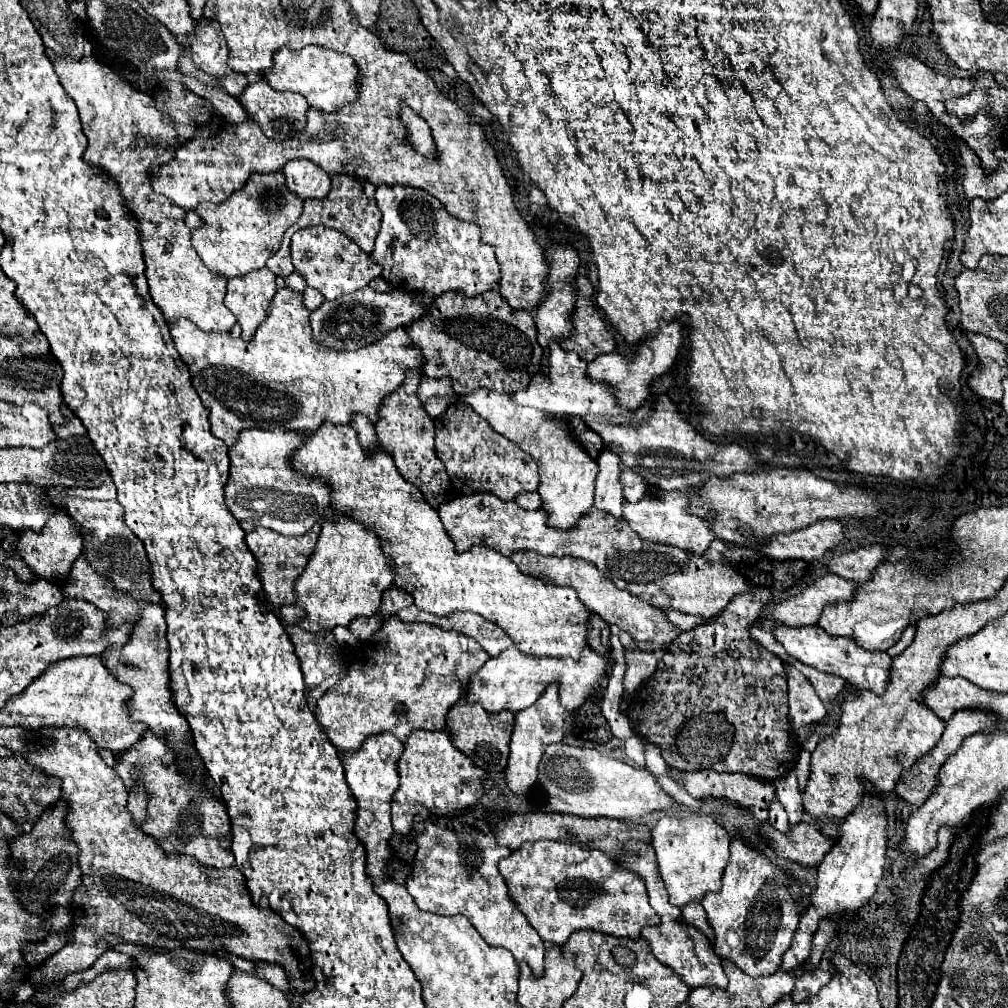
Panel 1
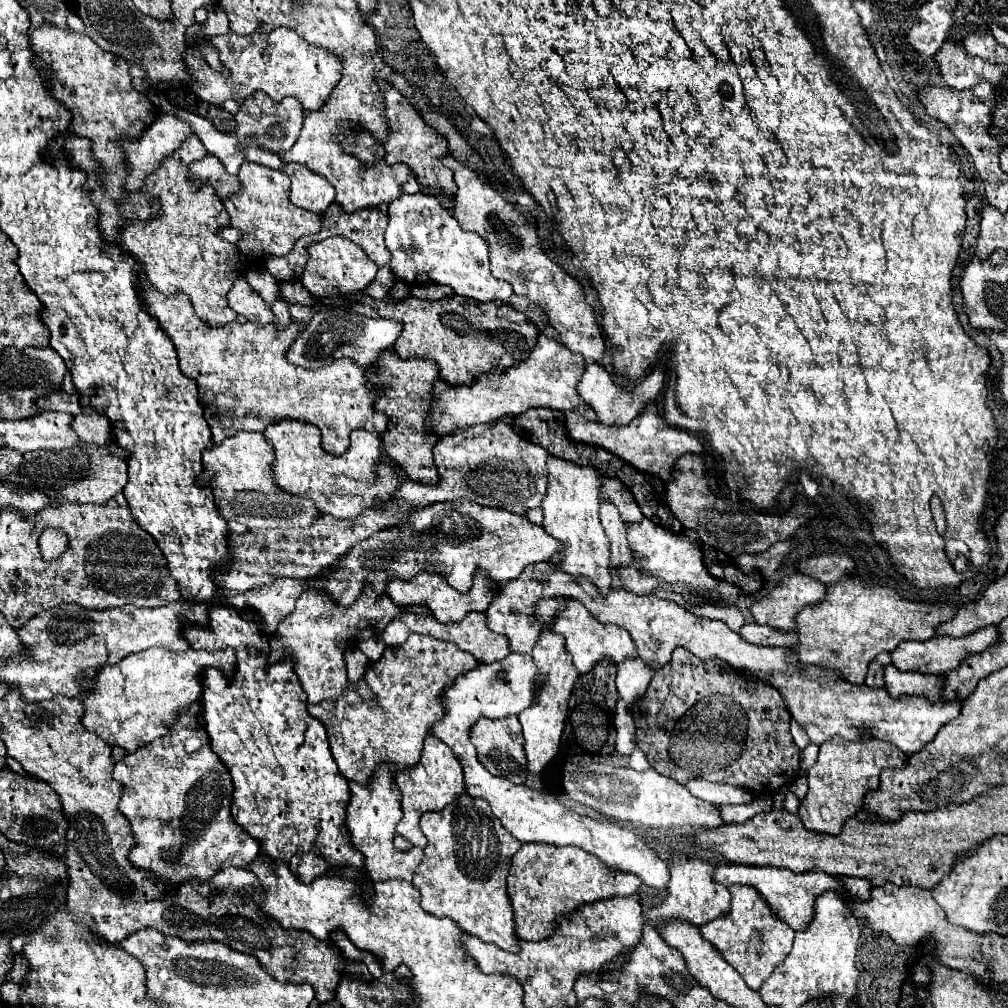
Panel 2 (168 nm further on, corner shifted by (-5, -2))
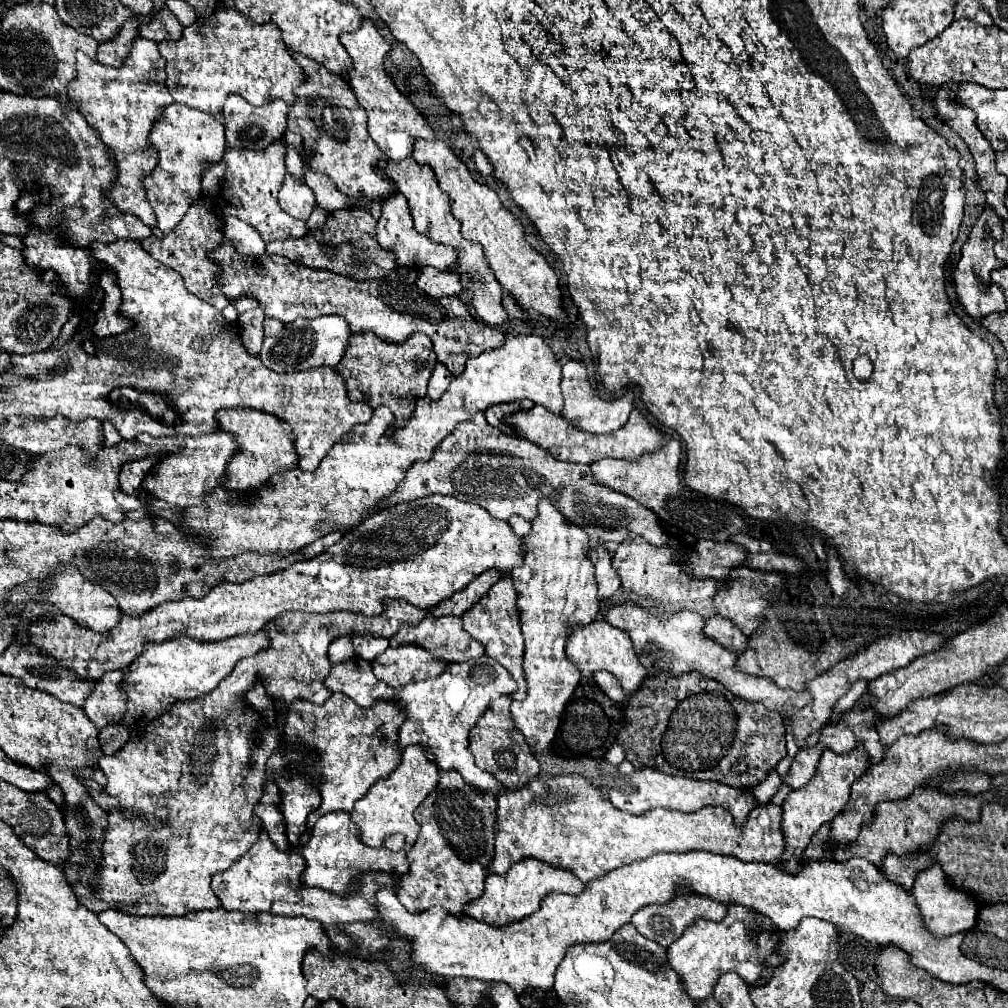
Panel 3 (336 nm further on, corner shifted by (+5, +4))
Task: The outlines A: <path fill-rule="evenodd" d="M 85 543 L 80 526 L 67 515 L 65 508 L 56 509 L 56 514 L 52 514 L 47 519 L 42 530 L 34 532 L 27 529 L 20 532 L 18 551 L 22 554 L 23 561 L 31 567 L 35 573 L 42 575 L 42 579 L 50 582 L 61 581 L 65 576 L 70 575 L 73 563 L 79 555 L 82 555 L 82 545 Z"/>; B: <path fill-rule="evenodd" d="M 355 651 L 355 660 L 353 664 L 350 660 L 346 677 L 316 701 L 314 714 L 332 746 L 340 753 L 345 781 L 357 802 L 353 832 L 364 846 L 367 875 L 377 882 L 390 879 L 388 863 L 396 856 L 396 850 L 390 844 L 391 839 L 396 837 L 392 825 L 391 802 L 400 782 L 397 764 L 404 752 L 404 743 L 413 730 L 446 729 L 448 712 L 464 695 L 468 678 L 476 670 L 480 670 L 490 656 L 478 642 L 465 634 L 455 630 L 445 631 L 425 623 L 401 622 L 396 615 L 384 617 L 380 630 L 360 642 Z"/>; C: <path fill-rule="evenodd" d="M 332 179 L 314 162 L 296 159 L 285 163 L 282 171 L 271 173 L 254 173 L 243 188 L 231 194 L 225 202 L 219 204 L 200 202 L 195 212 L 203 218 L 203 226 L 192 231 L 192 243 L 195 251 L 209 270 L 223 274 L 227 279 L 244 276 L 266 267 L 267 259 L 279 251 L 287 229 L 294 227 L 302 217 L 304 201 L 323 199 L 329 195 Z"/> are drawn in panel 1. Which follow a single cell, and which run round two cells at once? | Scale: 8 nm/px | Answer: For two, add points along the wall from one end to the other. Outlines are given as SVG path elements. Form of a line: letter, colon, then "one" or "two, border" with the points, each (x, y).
A: one
B: two, border (403, 743), (390, 732), (377, 733), (370, 736), (357, 751), (340, 753)
C: two, border (282, 171), (286, 187), (304, 200)

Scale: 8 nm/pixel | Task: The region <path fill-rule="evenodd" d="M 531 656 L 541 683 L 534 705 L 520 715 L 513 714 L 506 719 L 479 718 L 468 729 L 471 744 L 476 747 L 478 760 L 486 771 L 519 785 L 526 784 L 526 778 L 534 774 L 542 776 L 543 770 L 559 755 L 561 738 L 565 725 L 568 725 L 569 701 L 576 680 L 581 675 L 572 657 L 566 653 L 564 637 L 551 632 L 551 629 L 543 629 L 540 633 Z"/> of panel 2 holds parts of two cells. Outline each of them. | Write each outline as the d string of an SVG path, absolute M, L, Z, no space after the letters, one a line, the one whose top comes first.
M543 629L540 633L531 656L536 664L537 679L540 680L541 690L537 693L534 705L517 717L522 724L526 769L530 777L534 774L540 777L549 763L556 760L559 755L561 738L565 725L568 725L569 701L581 672L574 666L572 657L566 653L564 637L551 632L551 629Z
M516 715L507 716L506 719L479 718L473 726L468 729L469 738L473 747L476 747L477 757L486 771L492 776L505 778L519 785L526 784L530 778L526 769L526 758L523 750L523 730L519 718Z

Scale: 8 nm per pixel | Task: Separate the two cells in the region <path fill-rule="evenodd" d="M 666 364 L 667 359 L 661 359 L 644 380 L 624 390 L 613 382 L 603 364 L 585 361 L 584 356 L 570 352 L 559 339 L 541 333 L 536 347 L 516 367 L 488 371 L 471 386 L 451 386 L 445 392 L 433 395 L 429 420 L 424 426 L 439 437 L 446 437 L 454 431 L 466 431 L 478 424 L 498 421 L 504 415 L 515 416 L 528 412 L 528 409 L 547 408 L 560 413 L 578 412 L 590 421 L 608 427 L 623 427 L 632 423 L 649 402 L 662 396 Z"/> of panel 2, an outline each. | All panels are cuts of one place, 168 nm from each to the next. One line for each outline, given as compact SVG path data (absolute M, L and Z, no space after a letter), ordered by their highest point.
M541 333L536 347L516 367L488 371L471 386L451 386L445 392L433 395L429 420L424 426L439 437L446 437L454 431L466 431L466 428L492 423L508 414L520 415L532 408L547 408L560 413L578 412L590 421L597 421L596 411L577 392L586 363L580 353L570 352L559 339L548 338Z
M663 358L652 368L652 372L649 372L648 376L636 383L632 388L622 388L617 386L612 380L612 376L603 364L598 362L586 363L586 369L583 376L580 379L580 383L577 384L577 392L580 394L581 399L596 411L597 422L606 424L608 427L623 427L632 423L632 420L642 413L642 409L649 404L649 402L657 401L664 392L664 380L667 373L667 359Z

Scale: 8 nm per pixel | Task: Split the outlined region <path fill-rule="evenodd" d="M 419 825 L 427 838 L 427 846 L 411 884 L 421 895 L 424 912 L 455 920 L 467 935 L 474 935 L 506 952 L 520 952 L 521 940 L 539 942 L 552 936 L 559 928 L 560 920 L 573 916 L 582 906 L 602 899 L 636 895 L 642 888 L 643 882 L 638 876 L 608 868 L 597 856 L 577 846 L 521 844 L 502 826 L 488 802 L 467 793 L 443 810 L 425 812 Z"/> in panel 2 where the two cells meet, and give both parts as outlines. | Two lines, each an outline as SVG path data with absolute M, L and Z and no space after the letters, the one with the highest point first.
M467 793L460 795L456 803L449 804L443 810L425 812L419 825L423 836L427 838L427 846L423 849L422 860L414 871L411 884L421 895L424 912L455 920L467 935L474 935L482 942L492 943L506 952L520 952L521 938L516 932L512 901L507 892L507 877L512 856L522 847L521 842L506 831L488 802Z
M522 844L512 856L507 877L517 936L527 942L544 940L556 932L560 920L573 916L582 906L602 899L636 895L642 884L638 876L608 868L597 856L577 846Z

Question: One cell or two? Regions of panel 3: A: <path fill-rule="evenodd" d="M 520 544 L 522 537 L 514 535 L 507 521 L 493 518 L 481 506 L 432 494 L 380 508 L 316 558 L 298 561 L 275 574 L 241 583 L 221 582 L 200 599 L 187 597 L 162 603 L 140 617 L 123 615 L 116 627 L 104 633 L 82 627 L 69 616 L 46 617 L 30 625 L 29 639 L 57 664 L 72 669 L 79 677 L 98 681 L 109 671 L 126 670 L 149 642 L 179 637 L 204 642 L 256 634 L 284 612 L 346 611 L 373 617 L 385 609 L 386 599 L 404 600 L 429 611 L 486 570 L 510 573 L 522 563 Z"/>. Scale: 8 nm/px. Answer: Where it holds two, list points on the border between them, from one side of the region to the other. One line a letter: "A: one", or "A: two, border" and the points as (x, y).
A: one

